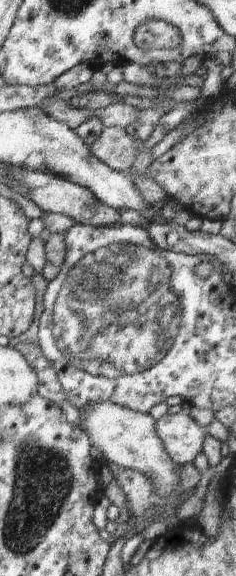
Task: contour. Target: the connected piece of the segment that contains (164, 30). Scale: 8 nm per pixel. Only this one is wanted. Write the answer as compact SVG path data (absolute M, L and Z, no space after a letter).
M151 20L140 25L135 30L133 39L136 46L142 50L153 48L170 50L183 43L179 29L161 20Z

